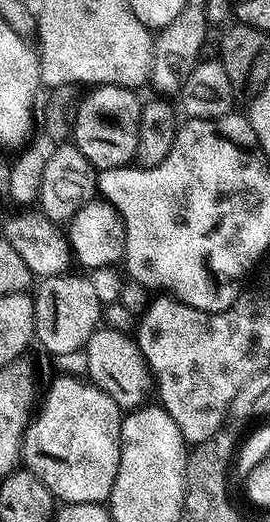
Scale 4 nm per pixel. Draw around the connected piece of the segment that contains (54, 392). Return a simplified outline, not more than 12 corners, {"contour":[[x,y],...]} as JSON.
{"contour":[[58,378],[24,462],[59,503],[105,503],[124,414]]}

